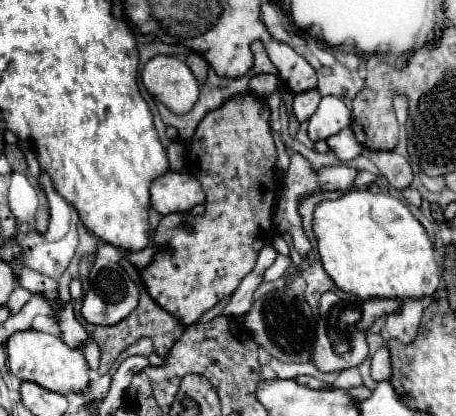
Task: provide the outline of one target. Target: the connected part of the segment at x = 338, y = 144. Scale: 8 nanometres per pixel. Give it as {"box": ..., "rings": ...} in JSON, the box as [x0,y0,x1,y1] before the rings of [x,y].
{"box":[326,127,362,161],"rings":[[[346,127],[346,129],[342,129],[340,133],[328,137],[326,143],[328,143],[328,147],[338,155],[338,159],[342,159],[342,161],[354,159],[354,157],[360,155],[360,151],[362,151],[362,145],[356,141],[356,137],[354,137],[354,133],[352,133],[350,127]]]}

